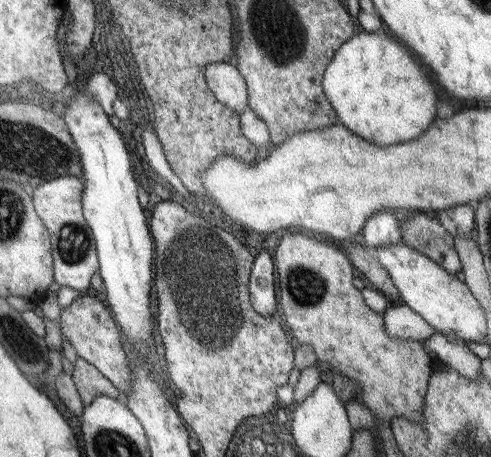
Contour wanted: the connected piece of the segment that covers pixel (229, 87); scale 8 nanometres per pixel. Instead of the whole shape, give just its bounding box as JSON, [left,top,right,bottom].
[206,62,249,114]

